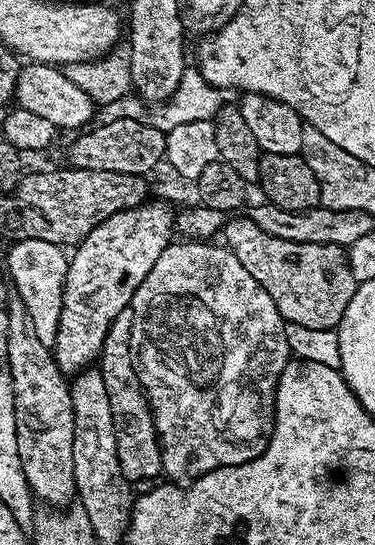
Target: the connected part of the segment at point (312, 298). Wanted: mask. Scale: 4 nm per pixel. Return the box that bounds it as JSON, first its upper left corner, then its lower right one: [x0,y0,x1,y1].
[224,215,359,331]

